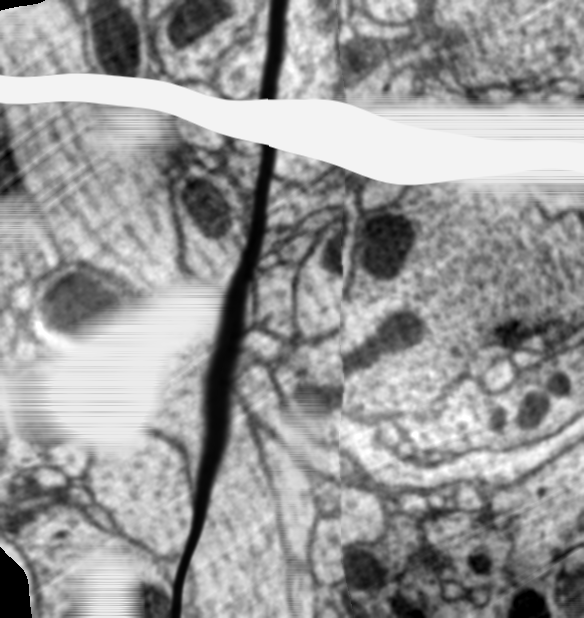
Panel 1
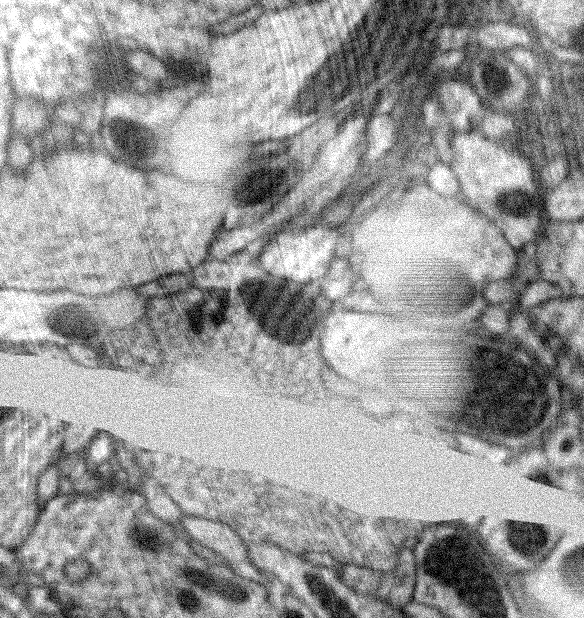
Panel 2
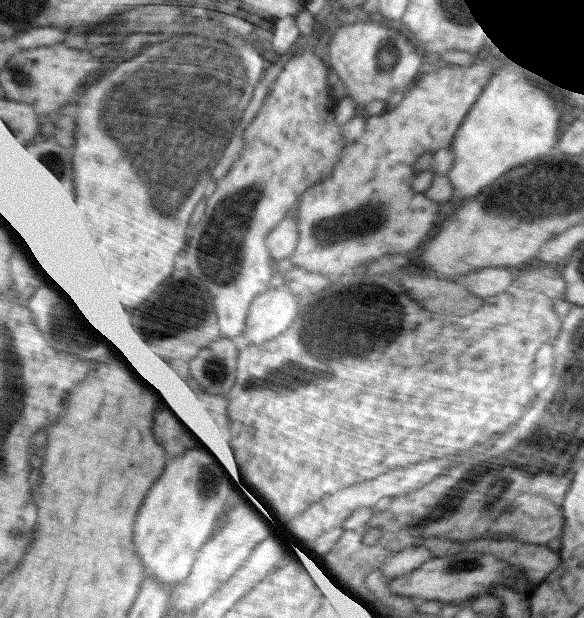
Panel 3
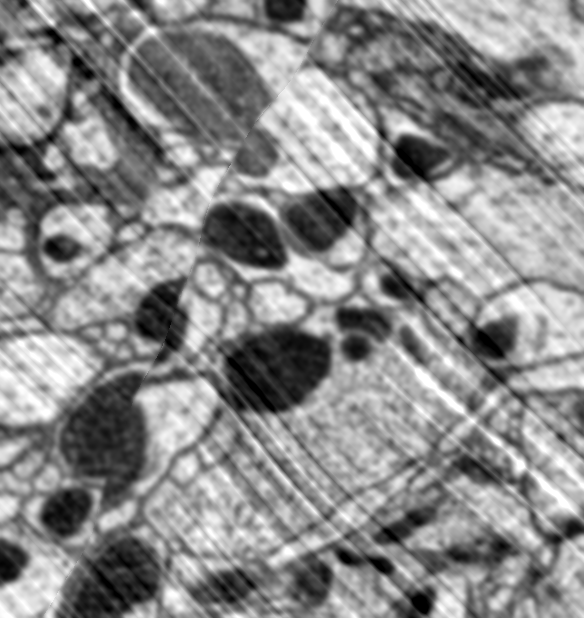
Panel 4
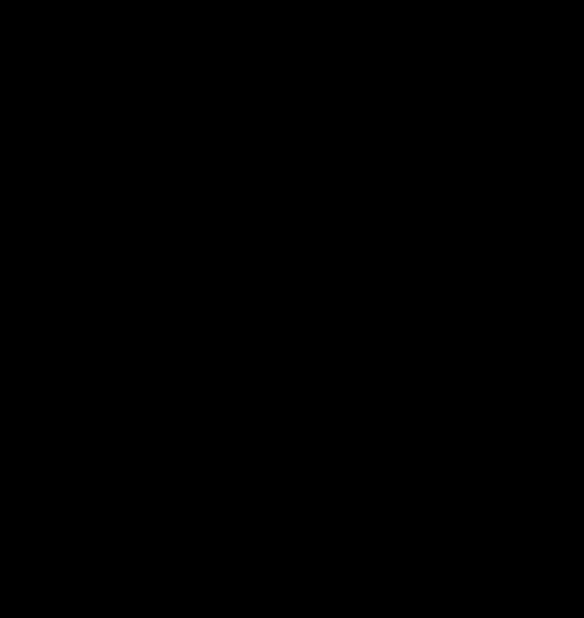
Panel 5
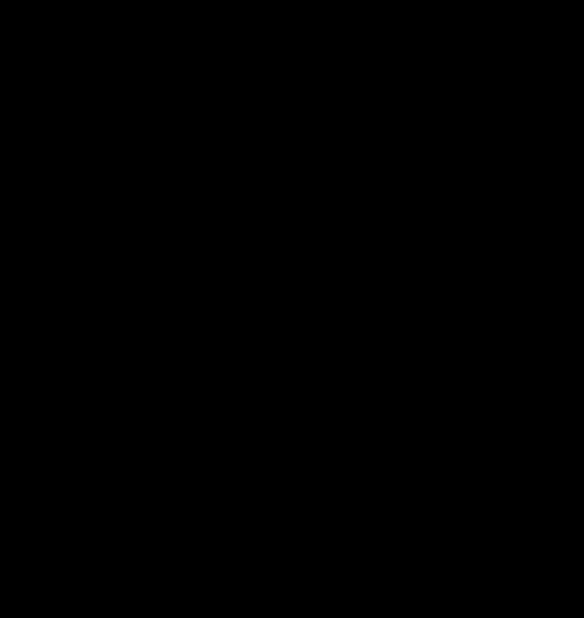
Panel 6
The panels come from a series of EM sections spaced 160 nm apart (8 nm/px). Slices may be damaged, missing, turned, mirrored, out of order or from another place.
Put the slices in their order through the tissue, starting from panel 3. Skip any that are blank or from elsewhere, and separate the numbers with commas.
3, 4, 2, 1

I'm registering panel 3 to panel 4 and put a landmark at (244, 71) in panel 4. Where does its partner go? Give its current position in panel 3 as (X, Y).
(127, 165)

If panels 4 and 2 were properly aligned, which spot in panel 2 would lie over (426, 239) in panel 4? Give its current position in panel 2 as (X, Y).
(142, 245)

